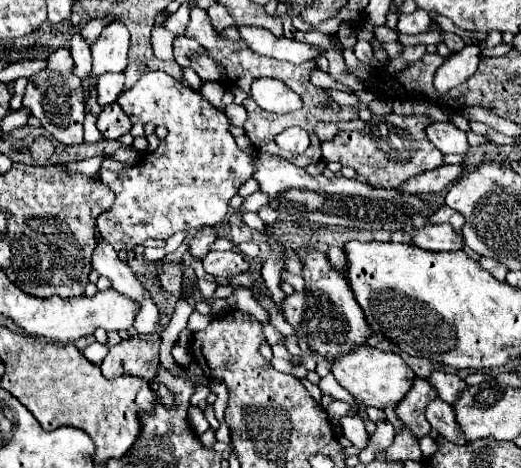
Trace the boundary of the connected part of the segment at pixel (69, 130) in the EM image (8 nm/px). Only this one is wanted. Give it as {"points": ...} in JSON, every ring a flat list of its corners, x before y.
{"points":[[59,48,47,58,47,66,31,76,25,88,23,106,29,108,43,124,43,128,63,144,83,142,83,120,85,120,85,90,83,80,73,72,75,62,69,48]]}

